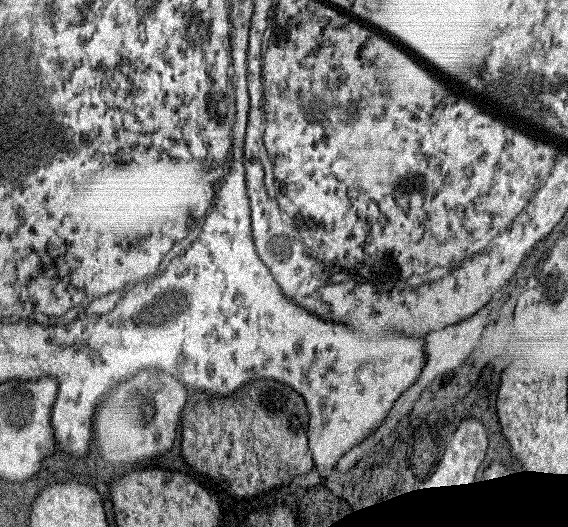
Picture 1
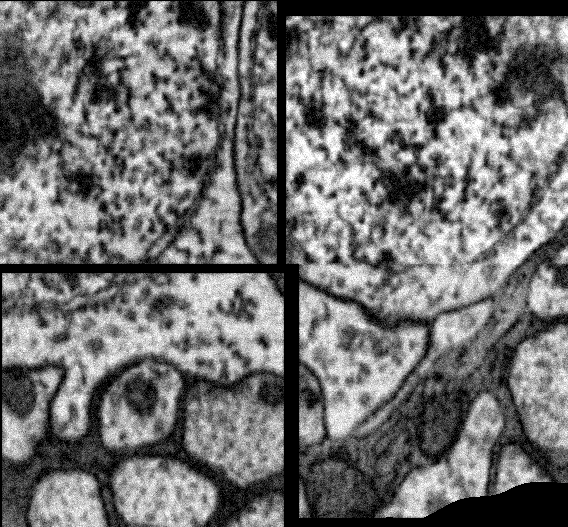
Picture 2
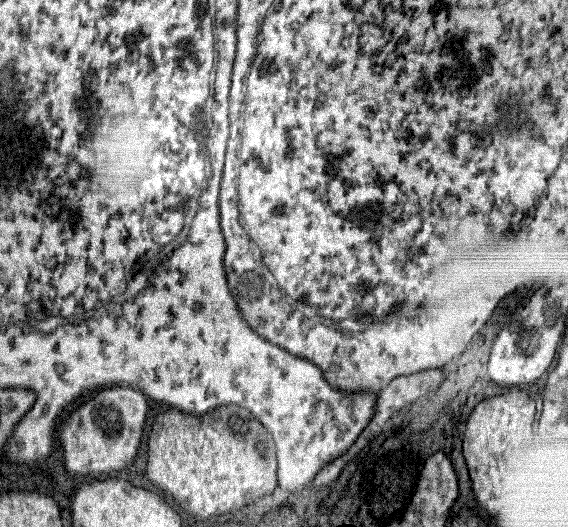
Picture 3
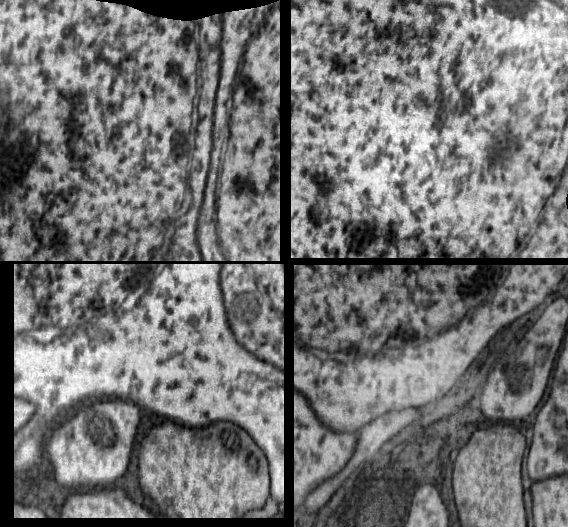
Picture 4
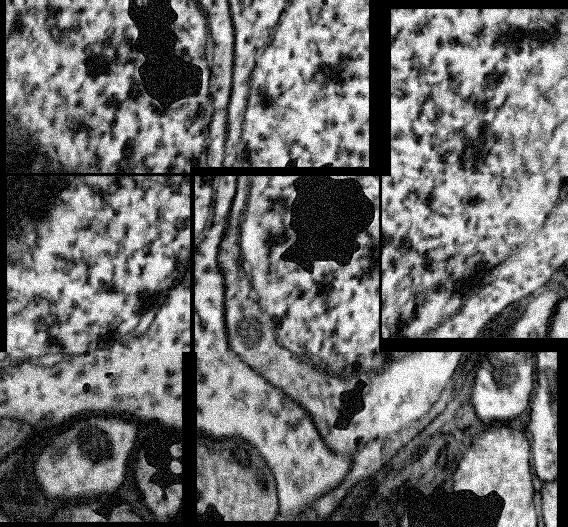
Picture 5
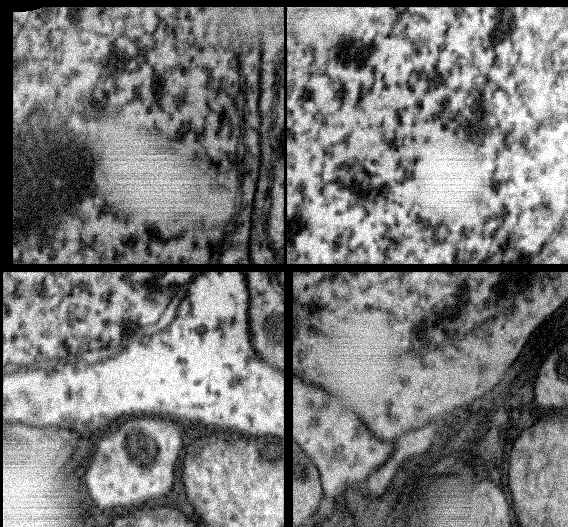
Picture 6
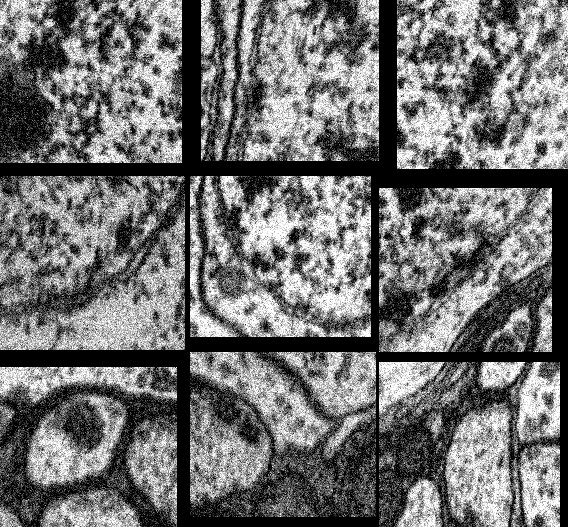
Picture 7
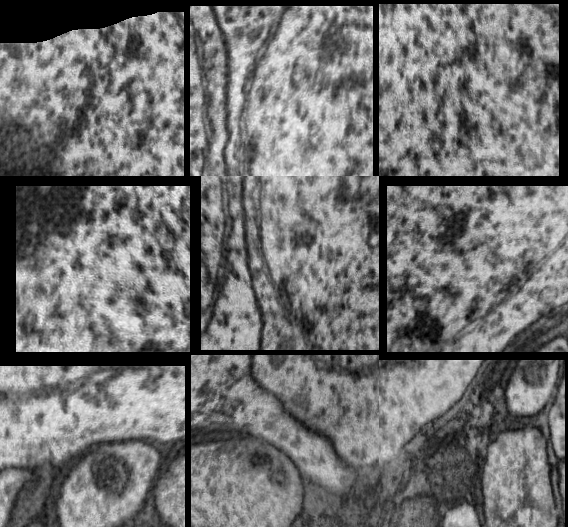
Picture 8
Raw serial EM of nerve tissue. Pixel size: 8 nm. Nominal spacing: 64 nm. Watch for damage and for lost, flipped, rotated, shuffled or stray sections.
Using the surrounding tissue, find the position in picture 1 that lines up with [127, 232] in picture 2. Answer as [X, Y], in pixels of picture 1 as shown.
[135, 243]

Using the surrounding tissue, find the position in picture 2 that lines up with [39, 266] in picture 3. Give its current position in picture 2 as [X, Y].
[55, 233]

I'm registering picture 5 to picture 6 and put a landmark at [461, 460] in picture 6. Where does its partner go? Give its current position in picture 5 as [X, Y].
[394, 486]

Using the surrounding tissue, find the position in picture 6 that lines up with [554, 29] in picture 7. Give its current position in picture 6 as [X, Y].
[547, 52]

